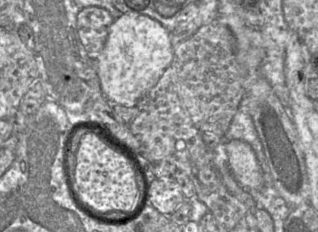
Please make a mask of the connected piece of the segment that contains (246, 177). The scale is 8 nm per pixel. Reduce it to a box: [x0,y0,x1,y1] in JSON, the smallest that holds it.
[222,140,264,191]

